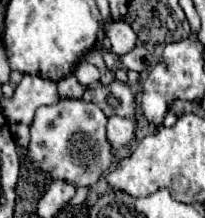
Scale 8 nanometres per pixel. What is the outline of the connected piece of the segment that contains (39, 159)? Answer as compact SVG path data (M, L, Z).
M60 100L52 106L40 106L30 124L26 156L54 180L70 182L76 188L92 186L116 162L116 154L106 138L106 122L108 118L104 112L96 104L84 100Z

